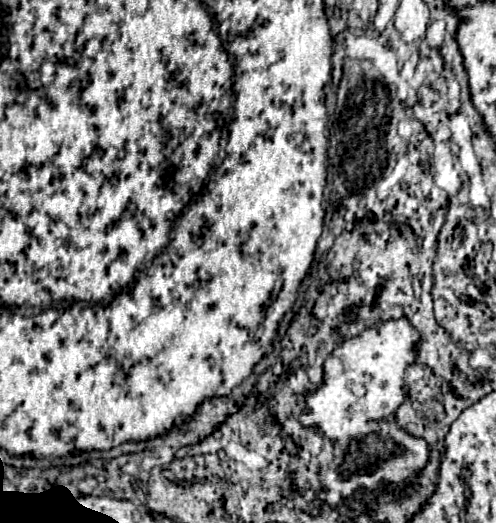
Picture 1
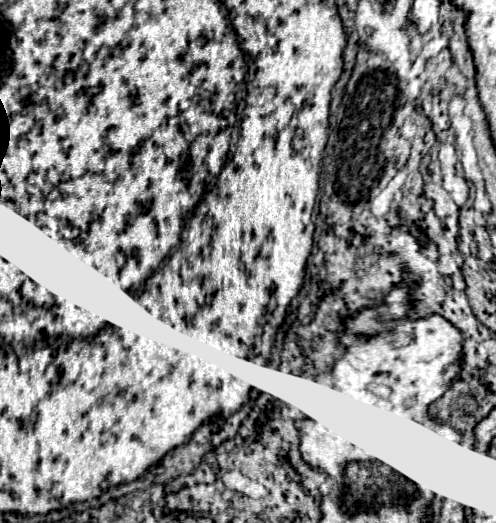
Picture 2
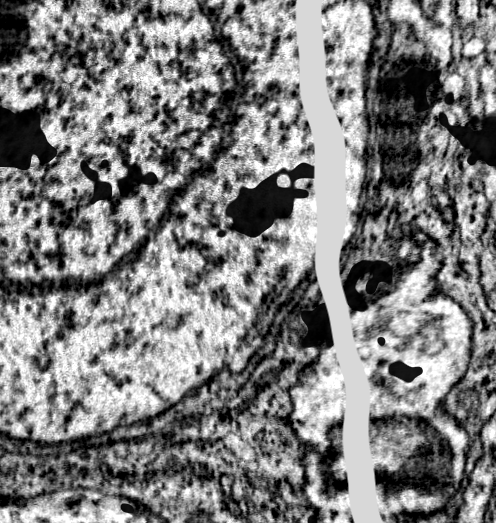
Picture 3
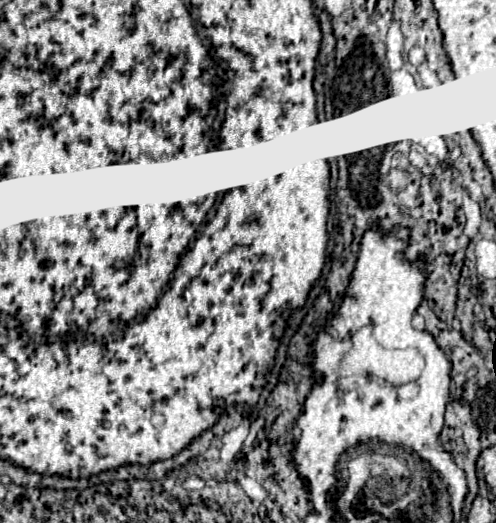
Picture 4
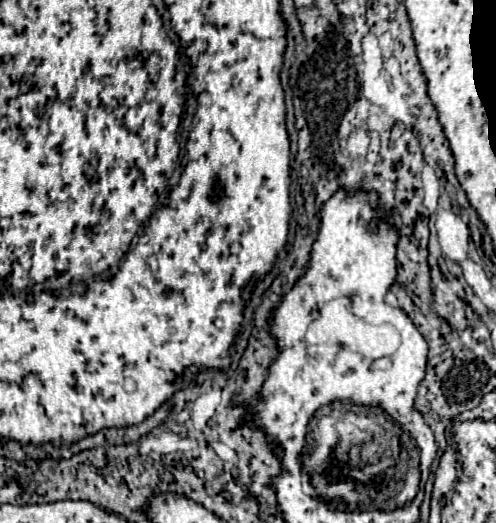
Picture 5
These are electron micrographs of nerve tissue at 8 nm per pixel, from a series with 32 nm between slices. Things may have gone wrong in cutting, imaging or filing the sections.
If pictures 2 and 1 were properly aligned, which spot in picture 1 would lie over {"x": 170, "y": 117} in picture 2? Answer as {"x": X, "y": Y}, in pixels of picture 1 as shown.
{"x": 154, "y": 122}

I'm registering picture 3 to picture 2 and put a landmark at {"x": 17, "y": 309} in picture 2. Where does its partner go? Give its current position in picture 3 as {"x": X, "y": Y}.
{"x": 22, "y": 255}

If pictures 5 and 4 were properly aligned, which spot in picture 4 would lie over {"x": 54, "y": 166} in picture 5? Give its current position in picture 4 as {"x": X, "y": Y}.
{"x": 81, "y": 154}

